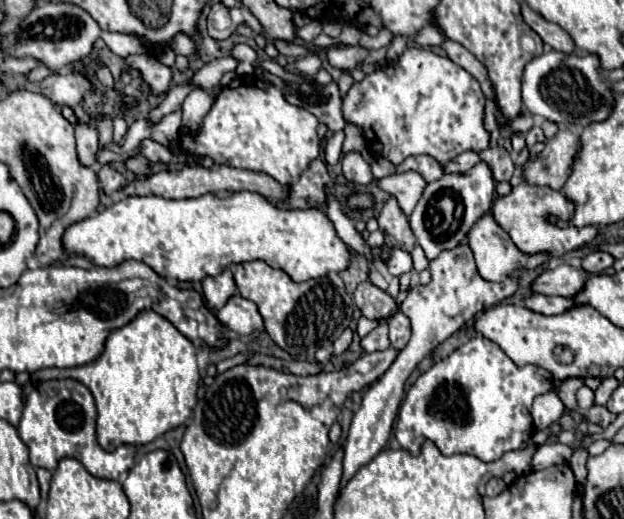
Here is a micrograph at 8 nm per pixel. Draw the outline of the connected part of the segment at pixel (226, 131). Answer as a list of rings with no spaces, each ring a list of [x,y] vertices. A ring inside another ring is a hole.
[[[235,76],[215,98],[197,134],[183,134],[177,150],[209,156],[217,164],[263,172],[279,184],[295,184],[301,172],[319,156],[317,118],[305,108],[289,104],[281,90],[257,76]]]

